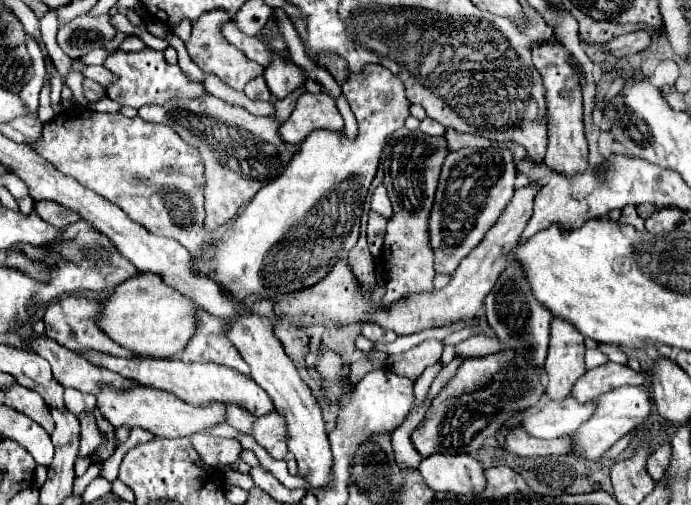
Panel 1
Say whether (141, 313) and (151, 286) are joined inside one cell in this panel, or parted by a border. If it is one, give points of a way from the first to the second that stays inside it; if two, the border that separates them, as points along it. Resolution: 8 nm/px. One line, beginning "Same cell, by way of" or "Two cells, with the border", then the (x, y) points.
Same cell, by way of (146, 299)

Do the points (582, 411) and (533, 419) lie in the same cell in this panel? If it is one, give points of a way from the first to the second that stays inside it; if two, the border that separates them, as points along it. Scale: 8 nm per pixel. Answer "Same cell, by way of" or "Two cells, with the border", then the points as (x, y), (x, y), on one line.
Same cell, by way of (557, 417)

